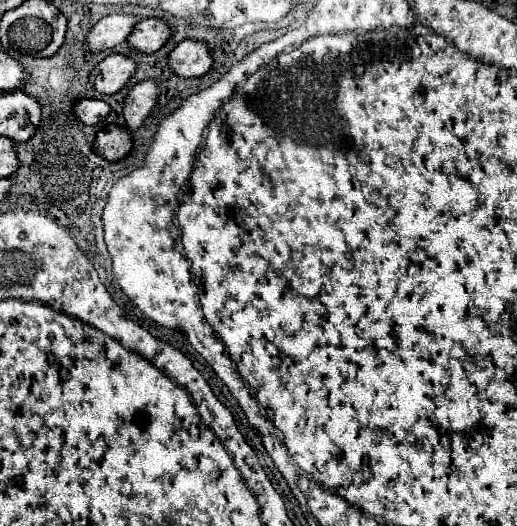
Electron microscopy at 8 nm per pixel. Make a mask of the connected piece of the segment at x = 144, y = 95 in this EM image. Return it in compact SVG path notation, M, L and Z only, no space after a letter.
M152 79L142 81L130 89L128 97L124 99L124 117L130 131L136 131L146 121L146 117L150 115L152 107L158 101L158 95L160 95L160 87Z

